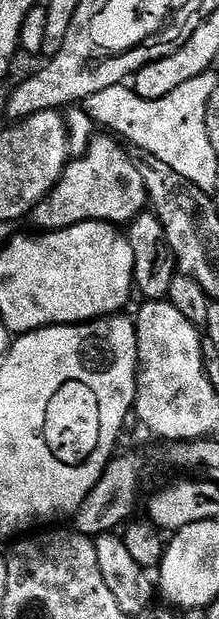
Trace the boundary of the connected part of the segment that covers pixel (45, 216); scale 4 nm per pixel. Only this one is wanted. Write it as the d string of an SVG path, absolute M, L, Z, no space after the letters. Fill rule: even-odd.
M103 137L107 138L92 138L84 156L68 161L59 183L31 211L30 221L35 221L40 231L64 230L79 222L129 224L148 209L145 180L141 180L128 147L118 137Z

